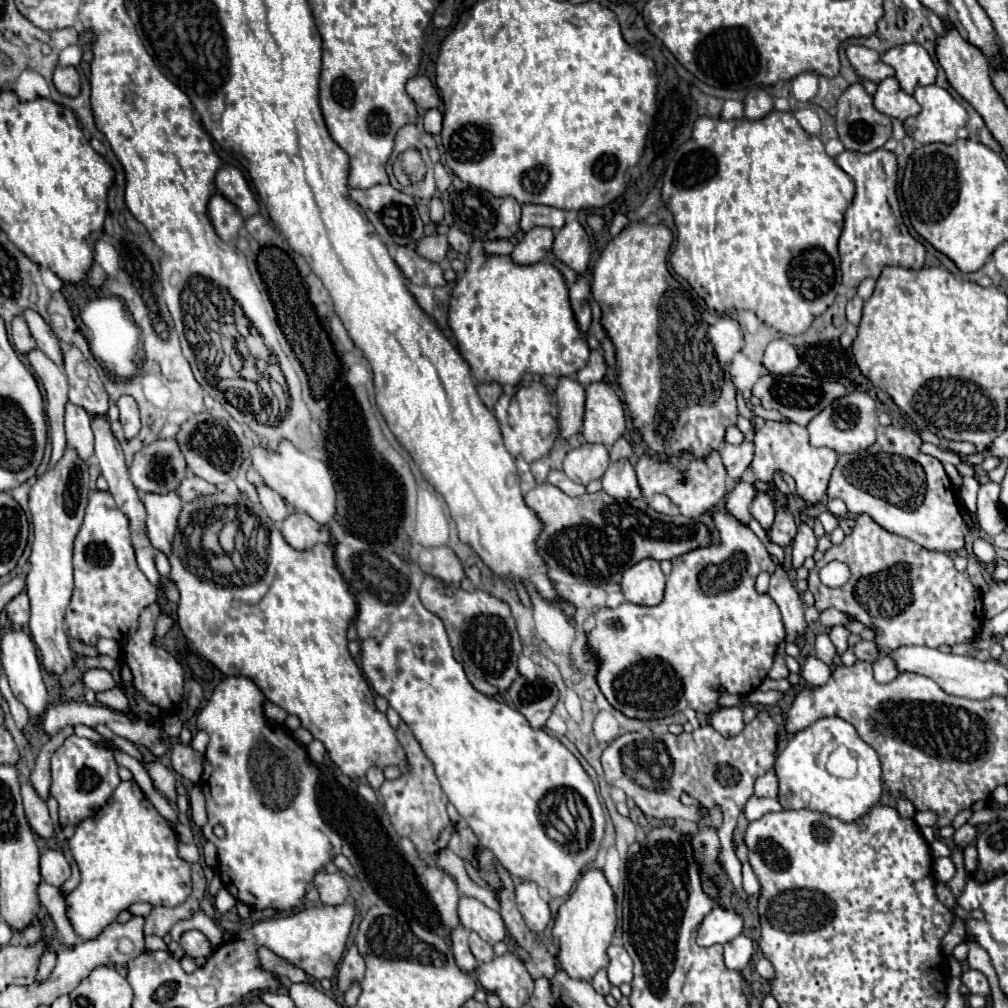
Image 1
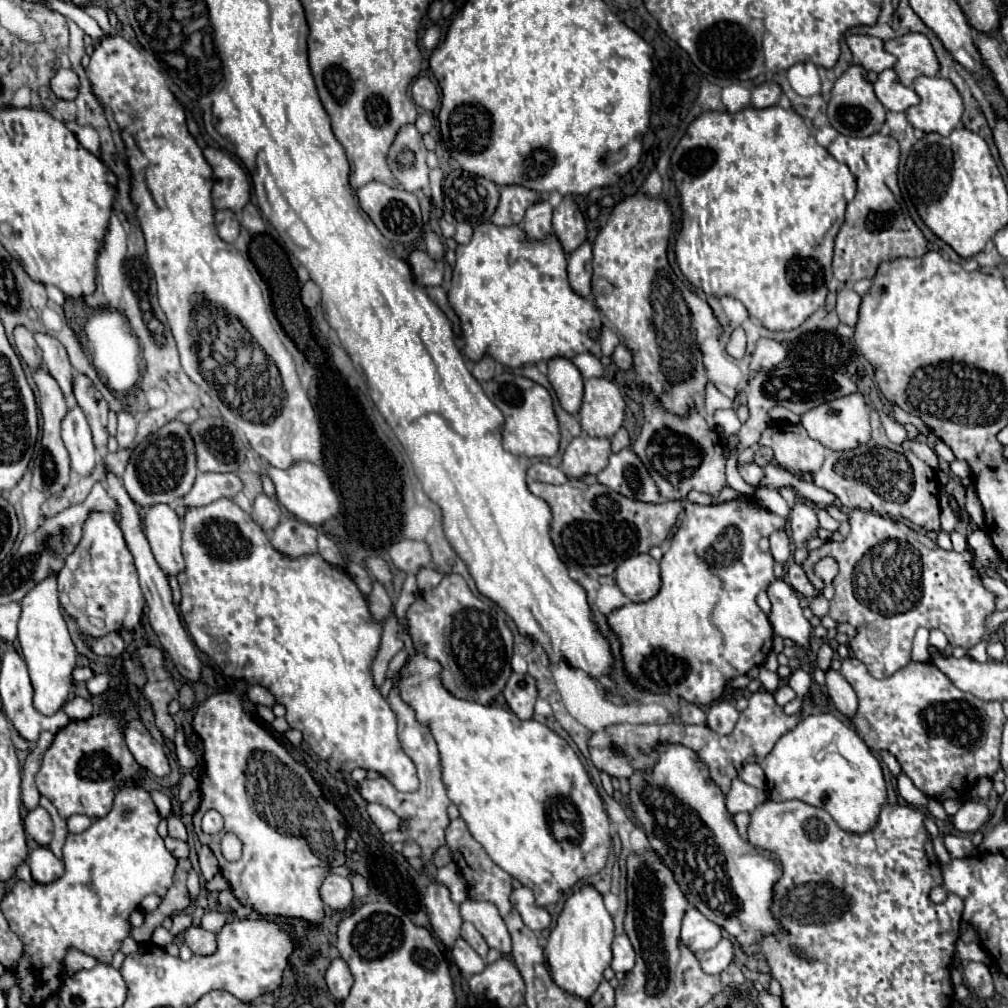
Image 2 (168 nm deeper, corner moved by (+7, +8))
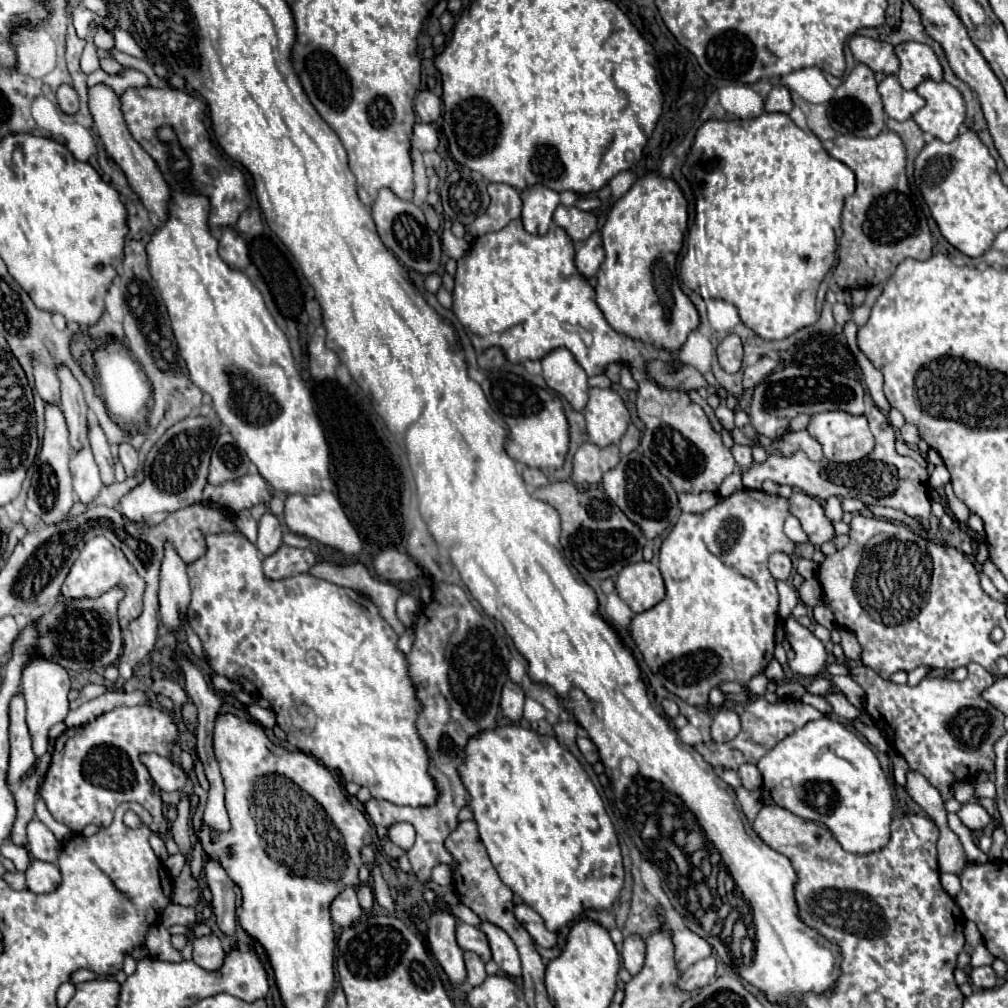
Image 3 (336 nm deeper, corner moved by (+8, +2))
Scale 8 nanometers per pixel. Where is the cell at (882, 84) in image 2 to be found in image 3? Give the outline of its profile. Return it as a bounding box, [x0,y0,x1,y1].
[878,75,924,121]

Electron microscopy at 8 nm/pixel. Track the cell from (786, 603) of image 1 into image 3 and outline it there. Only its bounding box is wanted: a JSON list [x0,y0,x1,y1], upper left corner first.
[784,617,826,677]

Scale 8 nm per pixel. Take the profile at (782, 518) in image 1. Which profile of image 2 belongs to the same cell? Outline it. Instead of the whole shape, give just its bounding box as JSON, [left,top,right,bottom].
[769,531,791,563]

